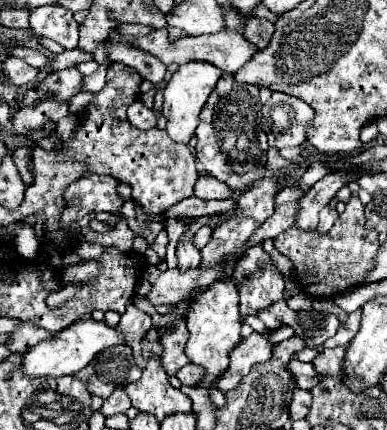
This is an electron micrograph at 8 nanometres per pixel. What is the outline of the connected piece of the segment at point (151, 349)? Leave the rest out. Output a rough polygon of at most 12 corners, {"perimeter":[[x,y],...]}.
{"perimeter":[[154,327],[148,331],[144,355],[160,357],[162,347]]}

